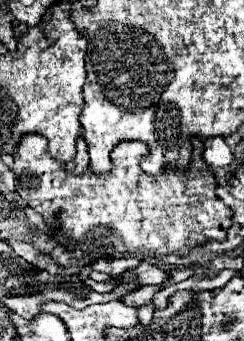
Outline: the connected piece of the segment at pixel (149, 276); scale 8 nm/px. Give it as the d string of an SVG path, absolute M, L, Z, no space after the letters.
M146 260L138 268L134 268L134 272L138 274L140 284L158 284L160 286L160 284L170 280L170 272L158 268L158 266L154 266L154 264L146 262Z

